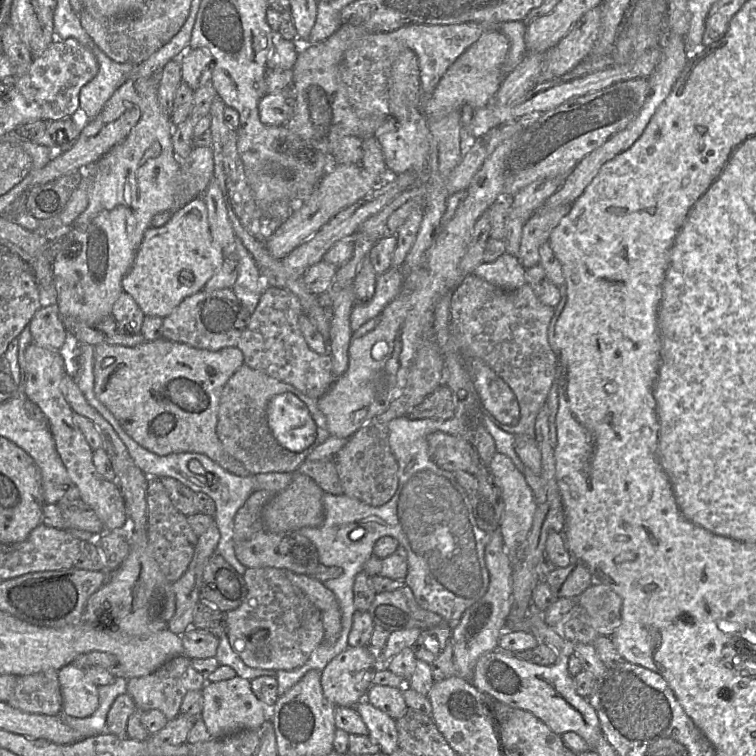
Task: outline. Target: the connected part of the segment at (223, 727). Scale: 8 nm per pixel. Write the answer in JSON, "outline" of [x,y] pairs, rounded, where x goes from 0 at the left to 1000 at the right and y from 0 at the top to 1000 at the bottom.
{"outline":[[[312,894],[290,902],[274,902],[266,911],[269,937],[265,951],[280,976],[294,976],[325,964],[343,964],[354,952],[351,933],[332,911],[331,899]]]}

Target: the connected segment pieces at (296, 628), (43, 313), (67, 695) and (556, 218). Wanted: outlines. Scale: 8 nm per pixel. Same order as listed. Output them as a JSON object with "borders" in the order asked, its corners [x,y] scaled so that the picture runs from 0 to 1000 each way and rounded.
{"borders":[[[[327,751],[320,761],[328,779],[325,791],[315,804],[299,810],[306,857],[332,884],[388,886],[398,882],[429,845],[422,806],[380,766],[373,753]]],[[[54,403],[37,434],[42,451],[56,459],[77,463],[86,452],[87,435],[75,403]]],[[[97,878],[87,880],[75,889],[82,939],[99,950],[120,947],[131,933],[130,907]]],[[[755,270],[712,276],[694,295],[685,336],[693,354],[713,349],[713,328],[726,319],[733,302],[751,283]]]]}

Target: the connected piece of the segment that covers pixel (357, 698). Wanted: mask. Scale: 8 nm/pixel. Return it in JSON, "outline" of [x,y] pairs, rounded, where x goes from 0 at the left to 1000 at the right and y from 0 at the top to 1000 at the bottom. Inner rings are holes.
{"outline":[[[491,854],[460,856],[438,873],[425,888],[425,907],[431,925],[443,935],[470,935],[483,927],[488,910],[493,906],[499,874],[499,862]]]}

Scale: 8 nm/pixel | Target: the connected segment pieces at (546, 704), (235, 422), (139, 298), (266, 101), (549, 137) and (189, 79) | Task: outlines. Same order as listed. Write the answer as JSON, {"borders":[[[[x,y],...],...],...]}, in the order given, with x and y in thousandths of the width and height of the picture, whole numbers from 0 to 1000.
{"borders":[[[[656,858],[638,866],[628,881],[623,903],[632,913],[669,933],[702,942],[741,974],[747,968],[762,968],[775,980],[780,991],[786,991],[796,972],[794,954],[776,923],[767,921],[761,911],[758,896],[751,889],[751,872],[755,864],[739,865],[738,873],[730,880],[712,880],[673,868],[665,861],[672,860]]],[[[321,481],[294,515],[286,571],[296,597],[317,611],[333,628],[376,624],[390,626],[411,599],[403,597],[401,582],[407,578],[409,546],[406,536],[390,520],[389,511],[357,499],[352,493]]],[[[261,261],[229,279],[218,298],[193,304],[175,354],[161,369],[163,385],[176,393],[193,418],[218,421],[246,393],[270,382],[296,341],[298,331],[280,316],[271,266]]],[[[382,116],[349,127],[343,135],[341,146],[348,164],[376,165],[388,151],[388,131]]],[[[847,102],[816,108],[803,116],[755,130],[710,152],[708,160],[683,183],[669,210],[664,258],[679,262],[689,250],[710,238],[735,233],[746,233],[747,237],[766,213],[836,161],[849,142],[856,123],[857,103]]],[[[274,63],[249,66],[238,77],[241,108],[259,119],[278,110],[284,82]]]]}

